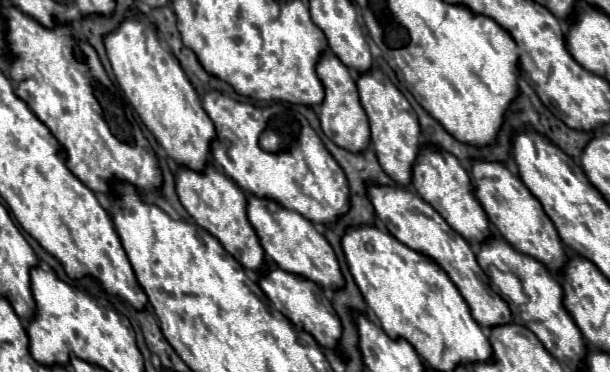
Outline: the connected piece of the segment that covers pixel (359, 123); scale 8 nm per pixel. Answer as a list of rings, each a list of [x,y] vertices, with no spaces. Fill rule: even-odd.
[[[324,53],[320,63],[318,63],[318,77],[326,87],[326,97],[324,103],[320,105],[320,123],[322,131],[326,137],[330,137],[338,147],[360,153],[364,147],[370,145],[370,129],[368,129],[368,117],[366,111],[362,109],[358,89],[356,89],[356,79],[352,77],[350,69],[332,53]]]

